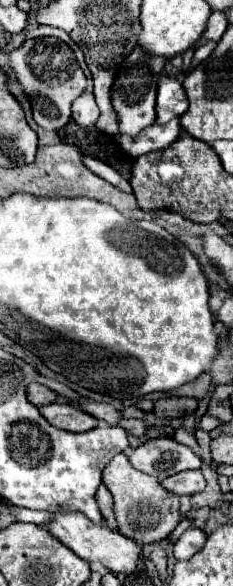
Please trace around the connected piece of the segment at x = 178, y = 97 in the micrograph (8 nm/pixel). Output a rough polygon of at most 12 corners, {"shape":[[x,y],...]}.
{"shape":[[162,75],[156,123],[168,123],[188,109],[182,83]]}

